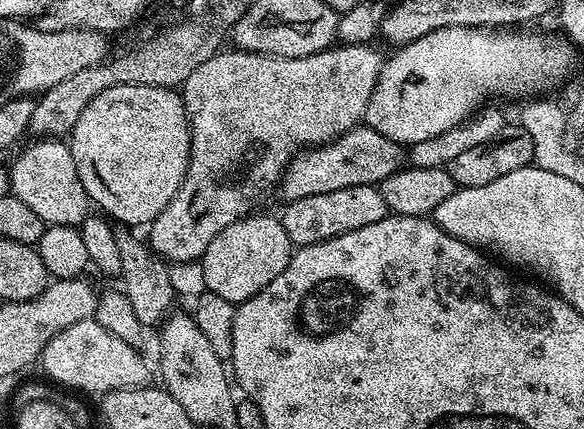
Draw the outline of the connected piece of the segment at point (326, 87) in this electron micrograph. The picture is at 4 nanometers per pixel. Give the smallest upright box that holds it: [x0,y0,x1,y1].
[149,43,385,264]

